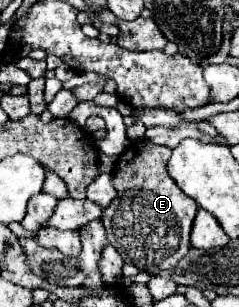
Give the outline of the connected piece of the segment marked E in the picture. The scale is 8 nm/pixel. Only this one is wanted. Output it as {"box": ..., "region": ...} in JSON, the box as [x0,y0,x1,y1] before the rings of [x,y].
{"box":[102,139,198,273],"region":[[[148,139],[134,141],[116,159],[112,185],[118,197],[104,209],[102,223],[110,245],[120,253],[124,263],[132,263],[140,271],[156,273],[174,267],[190,249],[190,231],[198,205],[184,195],[176,181],[168,175],[166,163],[170,149],[154,145]]]}

